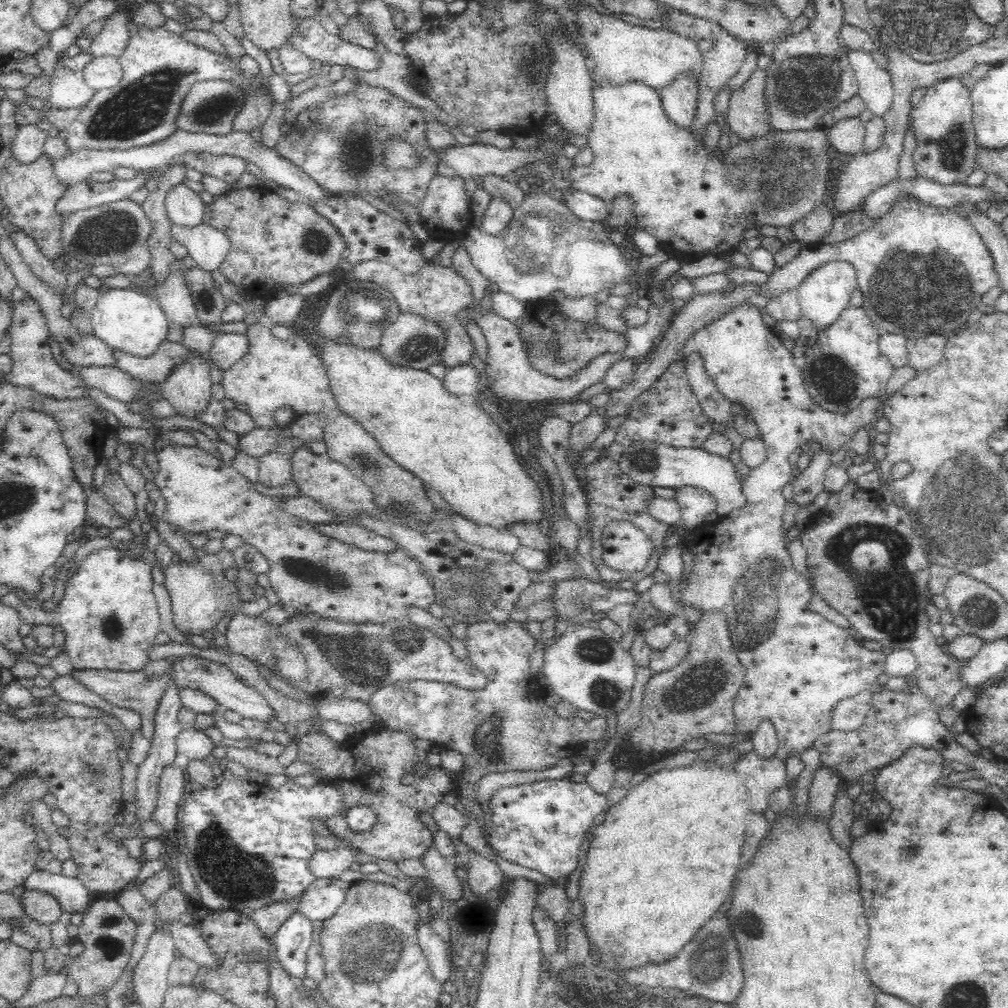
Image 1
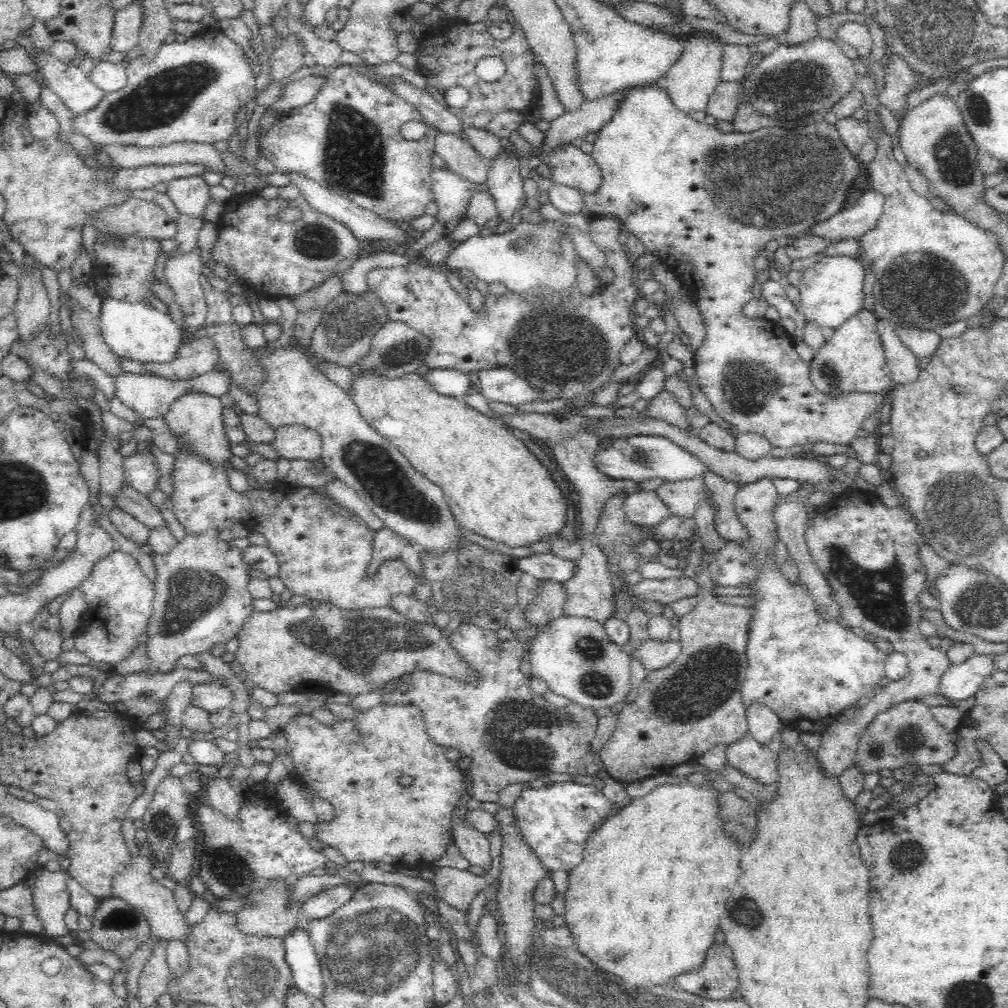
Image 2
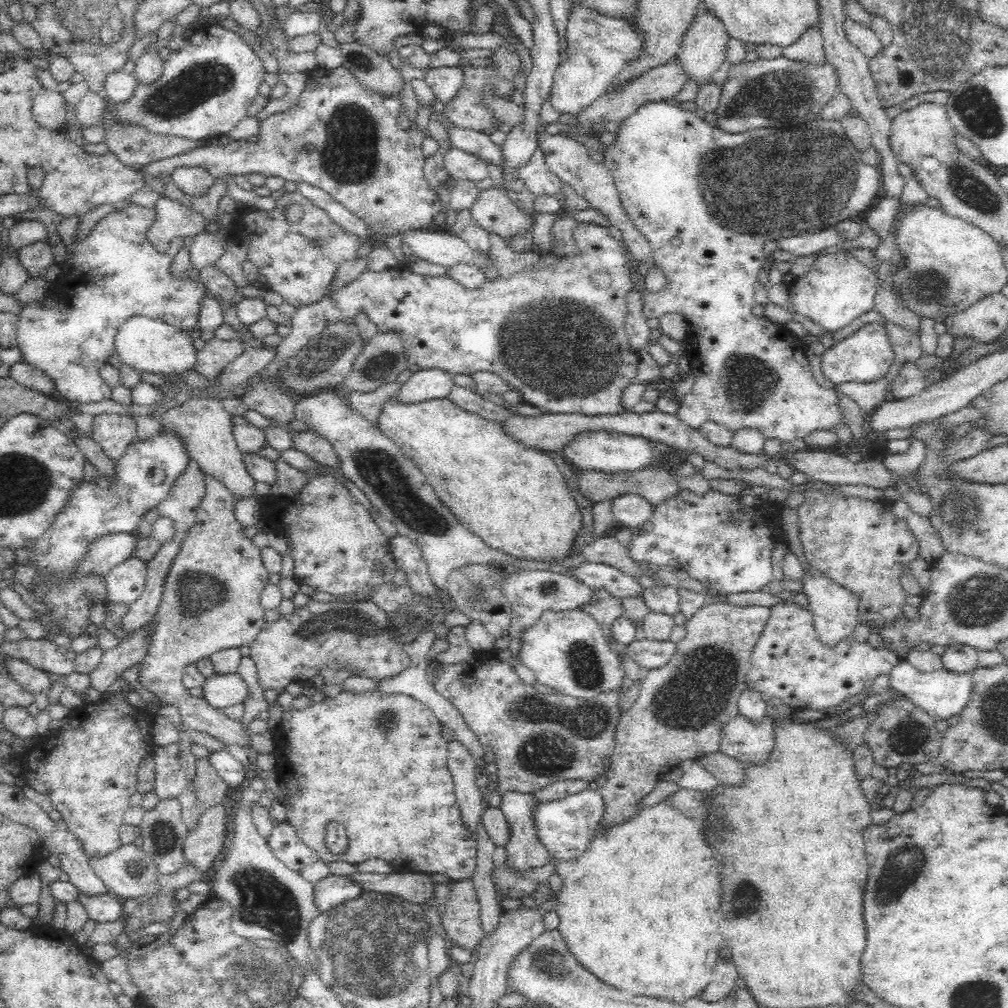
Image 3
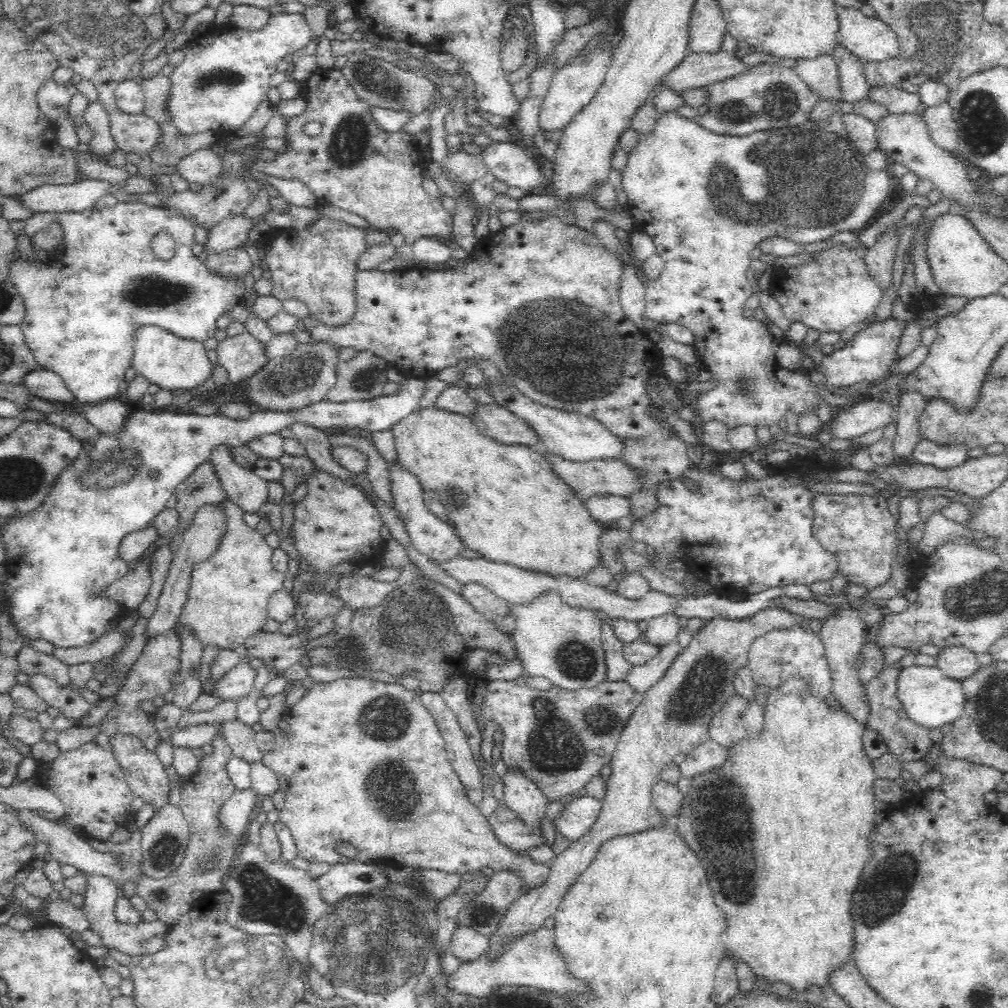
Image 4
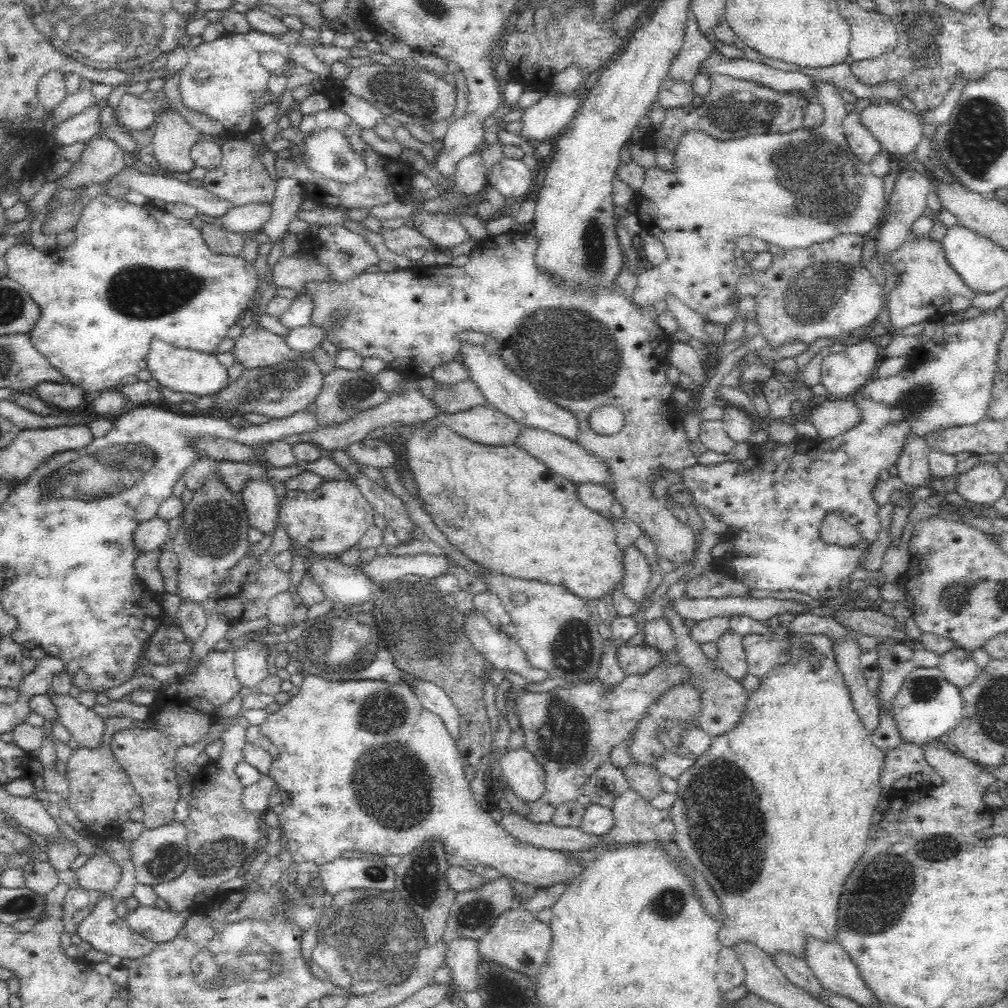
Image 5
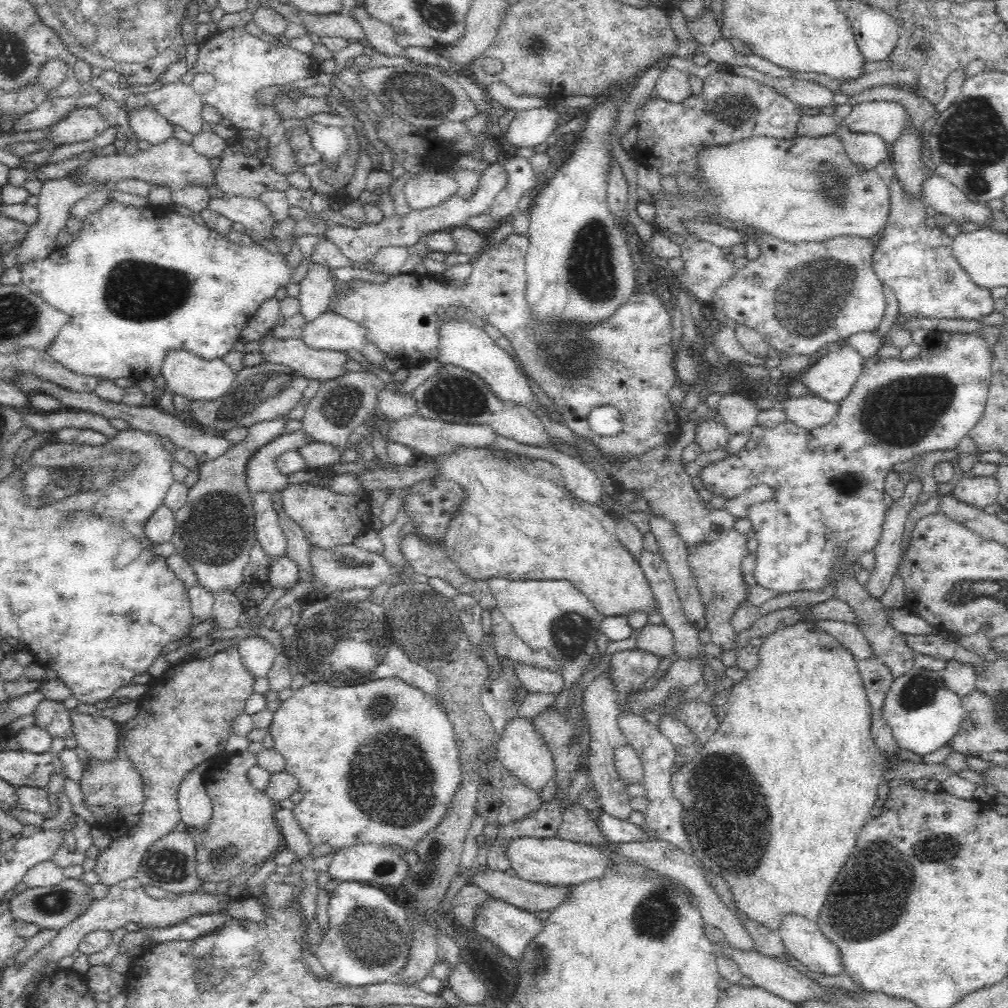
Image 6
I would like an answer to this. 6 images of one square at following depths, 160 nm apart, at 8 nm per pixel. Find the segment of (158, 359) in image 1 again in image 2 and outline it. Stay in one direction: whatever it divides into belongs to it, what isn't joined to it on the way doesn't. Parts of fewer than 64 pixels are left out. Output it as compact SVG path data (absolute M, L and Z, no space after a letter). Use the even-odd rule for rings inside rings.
M208 336L181 343L176 356L164 363L144 362L144 369L149 374L161 376L168 380L186 380L212 371L219 360L216 343Z

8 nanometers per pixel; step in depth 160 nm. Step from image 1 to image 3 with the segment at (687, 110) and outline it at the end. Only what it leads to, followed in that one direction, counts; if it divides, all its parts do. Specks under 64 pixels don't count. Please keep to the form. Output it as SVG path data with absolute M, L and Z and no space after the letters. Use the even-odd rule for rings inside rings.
M706 6L700 8L700 10L704 10L704 14L695 17L682 39L682 46L680 46L678 54L675 56L676 62L682 66L682 71L689 78L685 84L689 84L692 81L698 87L712 83L712 75L717 72L725 61L727 42L730 38L724 24L716 16L713 16L706 9Z

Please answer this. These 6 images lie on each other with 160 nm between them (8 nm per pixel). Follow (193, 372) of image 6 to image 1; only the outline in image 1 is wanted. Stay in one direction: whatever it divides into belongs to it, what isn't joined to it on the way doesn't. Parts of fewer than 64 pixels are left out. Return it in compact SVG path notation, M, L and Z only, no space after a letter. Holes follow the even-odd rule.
M130 288L100 289L100 296L91 310L93 334L110 348L134 356L150 356L158 344L166 340L168 321L160 305L150 295Z

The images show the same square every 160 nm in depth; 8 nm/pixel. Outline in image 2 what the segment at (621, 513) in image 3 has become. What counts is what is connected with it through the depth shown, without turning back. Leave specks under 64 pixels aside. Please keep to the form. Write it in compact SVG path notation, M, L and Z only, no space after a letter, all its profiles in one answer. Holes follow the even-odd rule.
M646 491L629 494L624 504L624 511L633 524L646 528L660 524L672 515L656 492Z

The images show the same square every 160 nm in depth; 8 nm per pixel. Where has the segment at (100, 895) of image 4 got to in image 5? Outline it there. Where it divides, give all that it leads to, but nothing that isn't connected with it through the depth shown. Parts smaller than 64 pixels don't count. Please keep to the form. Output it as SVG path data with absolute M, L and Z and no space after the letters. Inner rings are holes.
M105 893L98 902L95 902L94 909L82 920L79 925L77 934L82 937L82 941L86 941L92 945L96 951L105 953L106 955L114 955L120 959L138 959L147 956L156 948L156 943L148 938L132 931L126 920L116 915L116 902L111 893Z

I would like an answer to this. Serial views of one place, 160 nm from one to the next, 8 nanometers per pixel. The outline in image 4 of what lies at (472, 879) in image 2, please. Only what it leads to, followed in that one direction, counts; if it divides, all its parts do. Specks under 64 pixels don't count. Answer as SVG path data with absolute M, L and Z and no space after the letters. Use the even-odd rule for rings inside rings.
M458 925L451 937L451 950L462 963L474 961L483 956L489 948L489 940L470 925Z

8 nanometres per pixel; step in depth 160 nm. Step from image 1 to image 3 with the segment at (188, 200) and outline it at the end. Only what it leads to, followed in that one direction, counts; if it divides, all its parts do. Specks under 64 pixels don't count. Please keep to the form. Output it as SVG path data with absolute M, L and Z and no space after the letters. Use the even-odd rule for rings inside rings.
M202 166L178 167L171 172L171 176L173 184L190 196L190 200L192 197L205 195L215 181Z

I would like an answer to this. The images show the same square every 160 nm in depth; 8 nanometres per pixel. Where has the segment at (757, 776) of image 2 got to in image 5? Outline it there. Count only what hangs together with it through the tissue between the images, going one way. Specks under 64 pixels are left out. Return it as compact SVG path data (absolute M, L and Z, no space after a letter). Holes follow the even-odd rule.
M666 607L663 617L668 620L674 629L676 639L675 647L679 652L681 664L687 666L693 672L693 683L697 685L698 692L702 699L702 715L699 726L704 732L713 737L729 733L741 722L742 715L746 712L746 701L749 699L749 692L738 681L730 678L724 671L714 663L714 660L706 657L700 649L700 643L690 639L690 629L685 626L684 617L674 611L674 607Z

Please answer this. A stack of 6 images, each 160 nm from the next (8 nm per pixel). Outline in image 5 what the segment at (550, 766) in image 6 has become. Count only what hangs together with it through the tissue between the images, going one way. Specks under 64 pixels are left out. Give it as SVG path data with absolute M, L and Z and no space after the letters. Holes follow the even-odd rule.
M524 747L508 750L500 758L502 778L511 788L514 796L530 806L538 806L545 794L545 774L538 763Z

